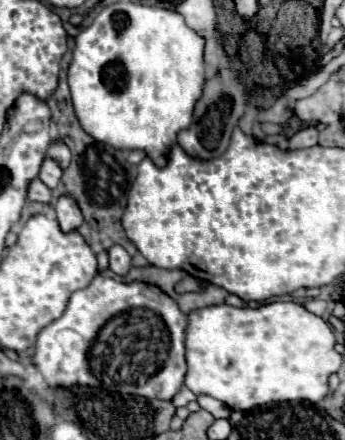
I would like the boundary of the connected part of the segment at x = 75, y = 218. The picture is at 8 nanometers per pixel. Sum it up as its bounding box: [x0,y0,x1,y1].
[55,197,83,231]

